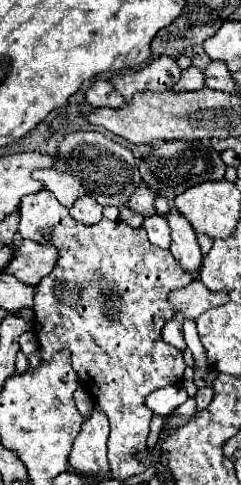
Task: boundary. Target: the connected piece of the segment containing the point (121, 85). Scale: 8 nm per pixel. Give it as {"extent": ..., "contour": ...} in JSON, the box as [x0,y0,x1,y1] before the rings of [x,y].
{"extent":[114,55,182,103],"contour":[[[152,55],[142,67],[134,69],[132,75],[118,75],[114,79],[114,89],[130,103],[134,93],[138,91],[168,91],[180,79],[182,69],[176,59],[166,55]]]}

